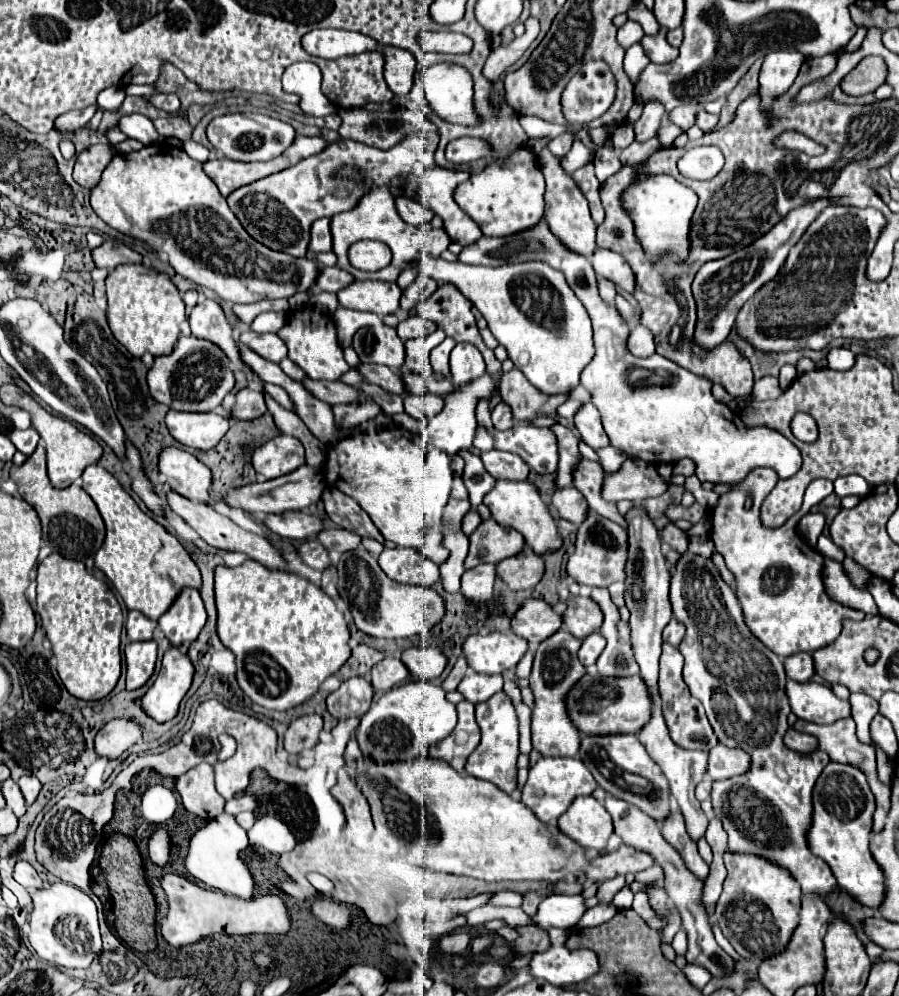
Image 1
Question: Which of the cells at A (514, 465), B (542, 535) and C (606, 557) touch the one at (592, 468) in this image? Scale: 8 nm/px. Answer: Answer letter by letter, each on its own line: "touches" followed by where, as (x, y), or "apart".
A: apart
B: apart
C: touches (608, 519)

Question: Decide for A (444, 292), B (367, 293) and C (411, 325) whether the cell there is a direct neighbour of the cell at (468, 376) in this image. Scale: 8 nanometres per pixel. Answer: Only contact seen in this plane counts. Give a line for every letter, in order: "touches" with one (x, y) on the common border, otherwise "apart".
A: touches (478, 351)
B: apart
C: apart

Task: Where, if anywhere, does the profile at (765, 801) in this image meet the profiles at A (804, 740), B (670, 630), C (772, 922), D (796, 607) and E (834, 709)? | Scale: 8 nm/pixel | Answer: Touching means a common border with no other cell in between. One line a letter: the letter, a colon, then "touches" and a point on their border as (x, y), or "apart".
A: touches (793, 749)
B: touches (683, 628)
C: touches (772, 863)
D: touches (750, 630)
E: touches (786, 695)

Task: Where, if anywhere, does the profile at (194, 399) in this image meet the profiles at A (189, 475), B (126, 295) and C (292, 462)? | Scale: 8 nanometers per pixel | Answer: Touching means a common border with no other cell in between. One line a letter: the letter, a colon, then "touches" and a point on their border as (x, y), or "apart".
A: apart
B: touches (171, 351)
C: apart

